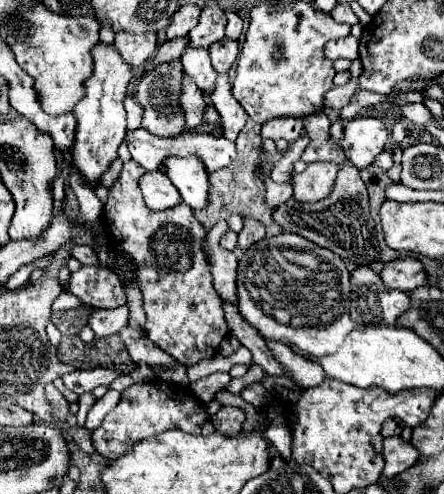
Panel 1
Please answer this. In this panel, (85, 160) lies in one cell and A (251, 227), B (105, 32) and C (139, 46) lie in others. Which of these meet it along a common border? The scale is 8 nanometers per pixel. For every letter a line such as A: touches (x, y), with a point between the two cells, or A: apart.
A: apart
B: touches (106, 45)
C: touches (122, 57)

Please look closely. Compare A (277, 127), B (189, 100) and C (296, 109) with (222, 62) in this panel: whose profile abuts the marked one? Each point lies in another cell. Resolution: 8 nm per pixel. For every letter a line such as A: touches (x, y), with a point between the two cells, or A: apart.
A: apart
B: apart
C: touches (238, 53)

